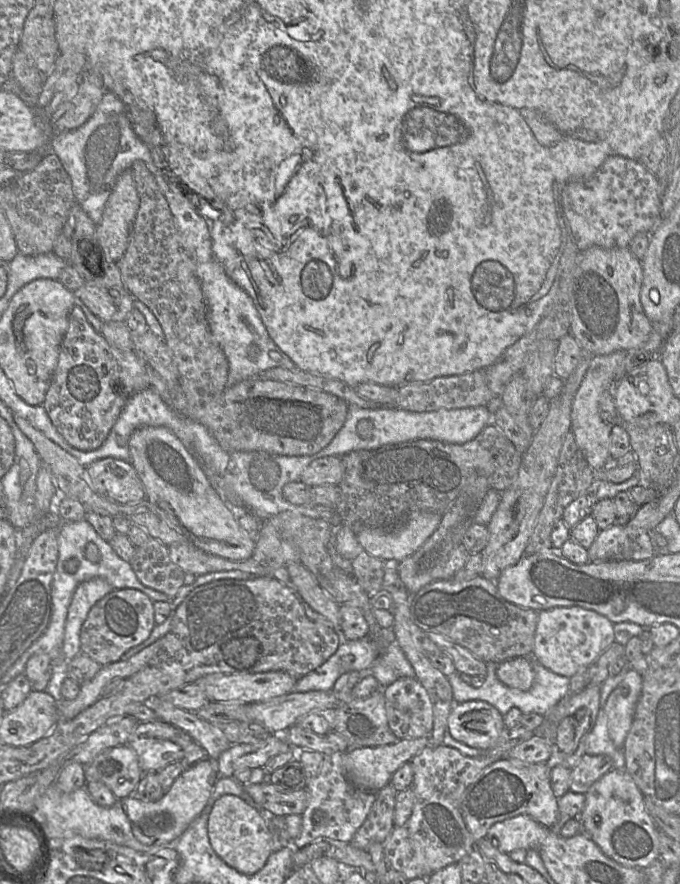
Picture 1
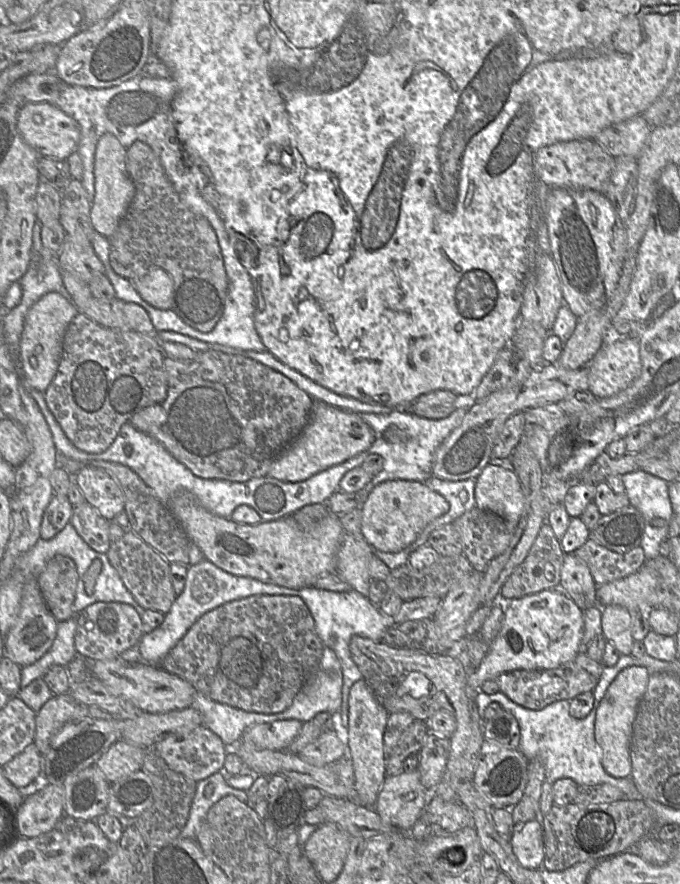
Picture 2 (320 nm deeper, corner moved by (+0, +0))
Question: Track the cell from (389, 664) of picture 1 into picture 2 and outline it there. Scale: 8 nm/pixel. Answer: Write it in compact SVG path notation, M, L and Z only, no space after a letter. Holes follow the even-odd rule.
M305 587L298 590L298 596L302 598L311 612L315 621L316 631L323 644L336 654L342 669L342 703L339 710L341 722L345 729L348 728L348 698L352 685L363 676L354 663L349 642L352 636L359 635L375 642L382 642L384 631L393 625L393 617L385 616L377 606L373 605L367 597L352 589L347 592L334 592L314 587Z

